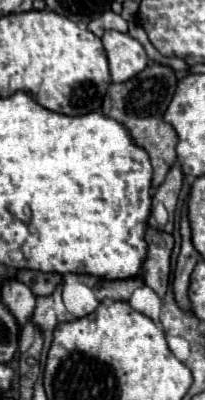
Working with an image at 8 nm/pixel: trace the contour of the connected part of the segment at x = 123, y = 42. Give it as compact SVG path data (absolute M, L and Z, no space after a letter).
M110 30L102 36L102 42L110 62L112 82L126 82L134 78L138 72L142 72L142 68L146 68L148 56L144 48L128 34Z

